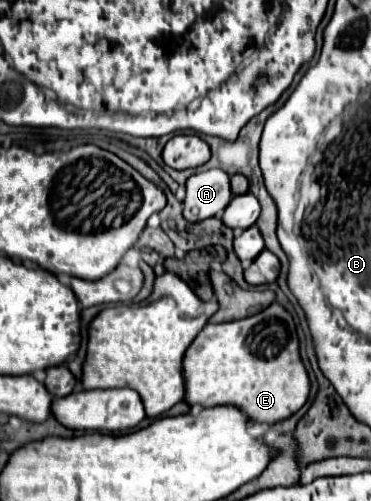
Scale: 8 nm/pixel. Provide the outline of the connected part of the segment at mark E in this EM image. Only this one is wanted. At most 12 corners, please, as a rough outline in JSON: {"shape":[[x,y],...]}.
{"shape":[[290,313],[206,325],[188,405],[278,423],[308,399]]}

